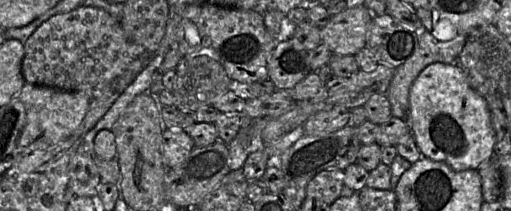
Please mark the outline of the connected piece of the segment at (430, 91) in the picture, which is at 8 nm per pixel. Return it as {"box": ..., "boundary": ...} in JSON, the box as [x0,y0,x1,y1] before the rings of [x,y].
{"box":[407,62,495,171],"boundary":[[[457,62],[455,66],[432,63],[420,72],[410,88],[407,122],[422,157],[444,162],[454,171],[477,170],[483,162],[494,156],[495,130],[488,104],[469,86],[465,70]]]}

